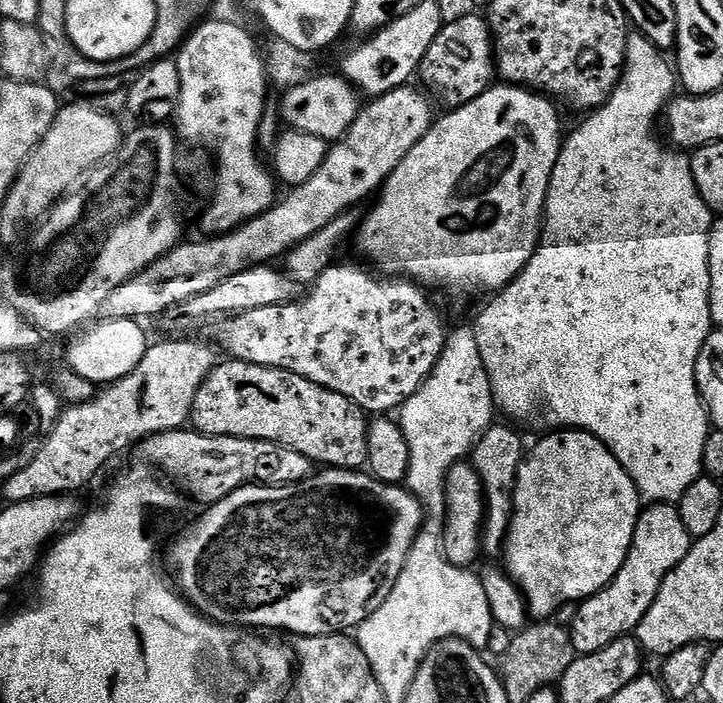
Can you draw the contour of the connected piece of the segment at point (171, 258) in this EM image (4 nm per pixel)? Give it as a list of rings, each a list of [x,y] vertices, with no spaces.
[[[413,86],[395,88],[386,94],[369,99],[367,103],[361,107],[359,114],[354,119],[353,125],[350,126],[348,130],[346,130],[341,140],[335,141],[335,143],[329,147],[326,158],[322,162],[322,166],[318,166],[318,174],[314,174],[314,178],[310,178],[310,182],[299,184],[297,188],[291,189],[291,191],[287,193],[289,196],[286,197],[285,200],[283,200],[283,198],[277,199],[267,212],[264,212],[261,216],[255,216],[253,220],[248,220],[245,222],[245,224],[240,225],[240,227],[237,228],[235,232],[216,234],[211,238],[204,238],[208,240],[198,241],[197,244],[184,244],[185,242],[177,243],[176,247],[173,248],[172,251],[167,252],[165,256],[161,256],[159,260],[155,260],[155,262],[152,263],[149,268],[143,268],[143,270],[141,270],[141,272],[139,272],[133,280],[128,280],[122,286],[118,286],[118,290],[114,290],[114,294],[110,294],[110,298],[106,298],[106,302],[104,303],[102,309],[103,315],[110,320],[130,319],[137,320],[139,322],[144,320],[143,316],[153,316],[153,318],[159,318],[164,315],[164,312],[167,308],[172,308],[176,304],[186,302],[198,294],[206,294],[206,290],[214,290],[214,286],[218,286],[226,278],[230,278],[242,270],[246,270],[247,268],[258,268],[267,265],[269,262],[276,262],[276,259],[278,258],[280,260],[285,254],[291,252],[291,250],[295,248],[296,245],[304,243],[312,235],[318,234],[318,232],[322,230],[323,227],[326,227],[328,224],[330,224],[330,222],[333,222],[333,220],[337,218],[338,214],[342,214],[343,212],[347,212],[349,210],[355,209],[357,206],[360,206],[356,204],[362,203],[363,200],[367,198],[367,196],[369,196],[369,198],[375,197],[390,178],[390,174],[394,174],[394,170],[398,166],[398,162],[402,162],[402,158],[406,158],[406,154],[410,154],[410,150],[414,150],[414,146],[418,146],[418,142],[422,142],[422,138],[429,132],[434,123],[434,115],[432,116],[433,101],[430,99],[429,93],[427,91],[421,90],[419,87],[416,87],[417,89],[412,87]]]

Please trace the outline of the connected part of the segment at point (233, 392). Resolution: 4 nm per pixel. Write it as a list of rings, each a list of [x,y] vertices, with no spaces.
[[[231,358],[217,363],[216,369],[206,378],[198,390],[192,407],[191,423],[195,431],[205,436],[237,436],[247,440],[265,440],[298,450],[306,454],[317,465],[333,468],[360,470],[368,464],[368,429],[369,417],[350,398],[334,394],[306,378],[281,368],[267,368],[251,364],[245,360]]]

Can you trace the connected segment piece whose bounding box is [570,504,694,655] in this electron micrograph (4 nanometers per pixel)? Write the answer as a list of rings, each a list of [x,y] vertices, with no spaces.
[[[673,504],[647,505],[640,513],[626,562],[615,578],[577,610],[570,634],[577,655],[596,653],[618,637],[633,633],[653,605],[666,574],[679,565],[692,548],[694,538],[682,522],[679,507]]]

